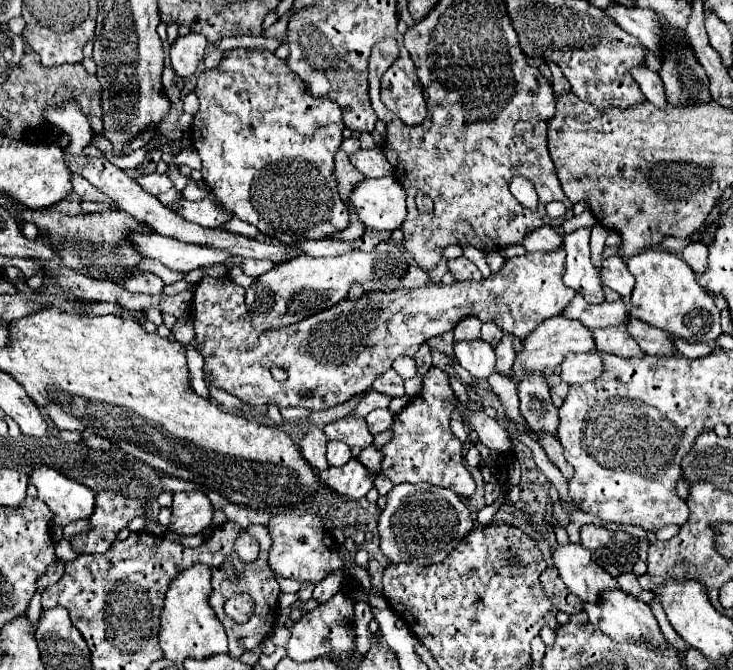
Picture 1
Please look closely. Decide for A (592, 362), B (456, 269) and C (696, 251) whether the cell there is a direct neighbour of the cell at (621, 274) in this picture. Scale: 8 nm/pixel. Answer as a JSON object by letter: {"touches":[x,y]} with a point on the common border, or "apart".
{"A":"apart","B":"apart","C":"apart"}

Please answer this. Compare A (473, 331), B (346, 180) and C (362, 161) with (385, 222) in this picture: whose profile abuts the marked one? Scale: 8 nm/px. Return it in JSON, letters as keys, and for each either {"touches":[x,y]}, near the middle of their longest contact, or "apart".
{"A":"apart","B":{"touches":[353,189]},"C":{"touches":[379,177]}}

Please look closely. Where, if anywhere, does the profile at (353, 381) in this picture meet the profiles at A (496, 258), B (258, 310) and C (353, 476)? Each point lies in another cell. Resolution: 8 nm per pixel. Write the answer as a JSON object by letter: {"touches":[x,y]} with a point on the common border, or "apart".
{"A":{"touches":[501,269]},"B":{"touches":[282,326]},"C":"apart"}

